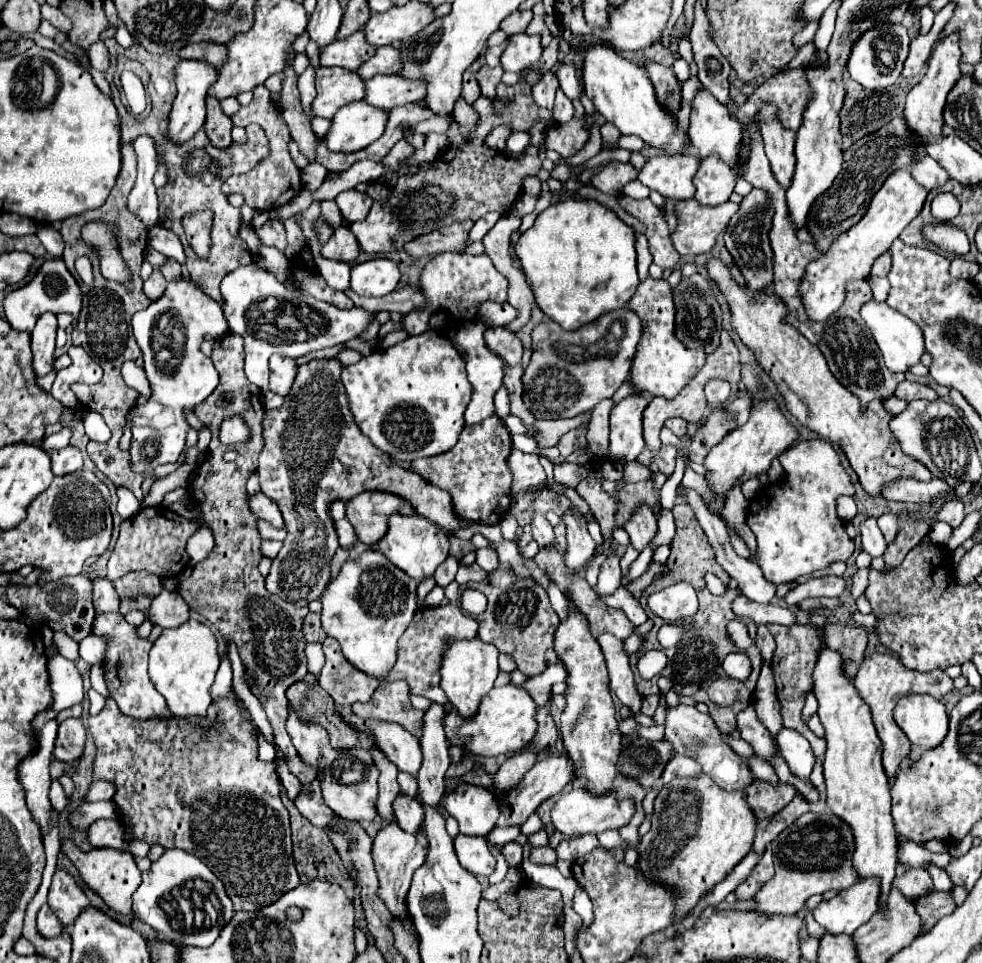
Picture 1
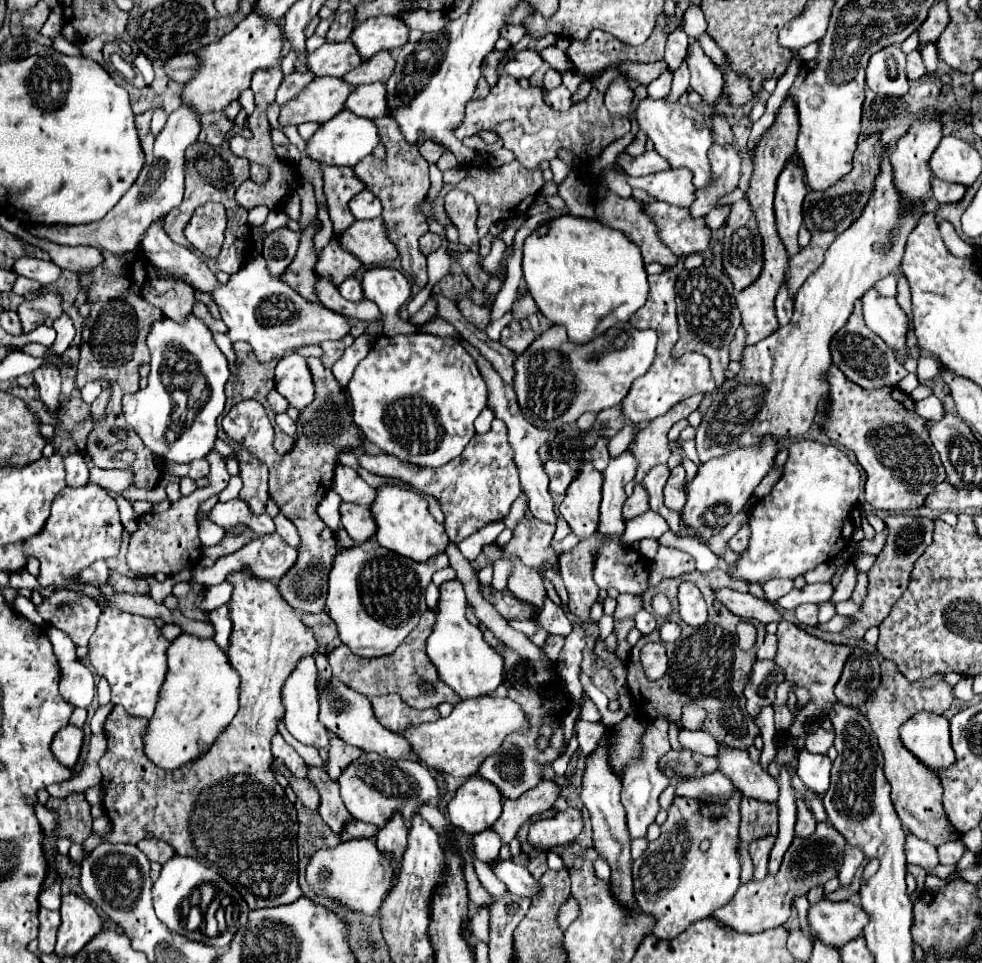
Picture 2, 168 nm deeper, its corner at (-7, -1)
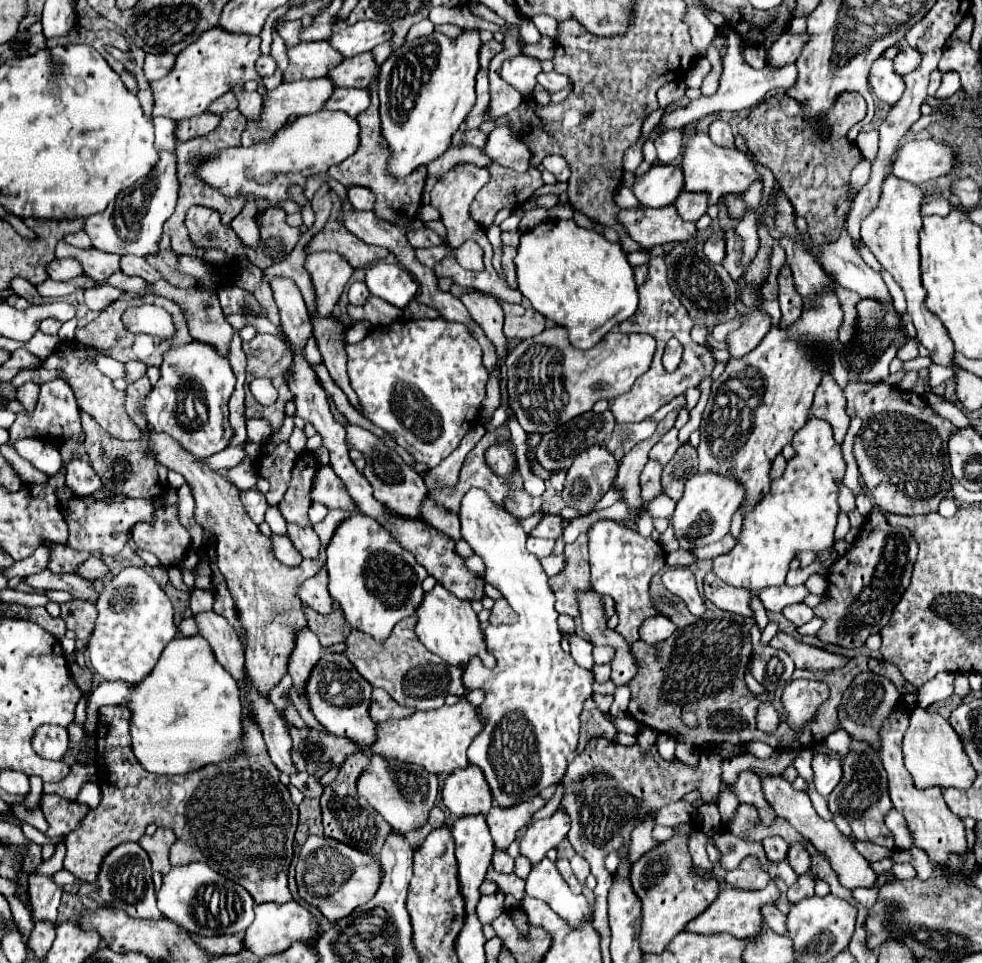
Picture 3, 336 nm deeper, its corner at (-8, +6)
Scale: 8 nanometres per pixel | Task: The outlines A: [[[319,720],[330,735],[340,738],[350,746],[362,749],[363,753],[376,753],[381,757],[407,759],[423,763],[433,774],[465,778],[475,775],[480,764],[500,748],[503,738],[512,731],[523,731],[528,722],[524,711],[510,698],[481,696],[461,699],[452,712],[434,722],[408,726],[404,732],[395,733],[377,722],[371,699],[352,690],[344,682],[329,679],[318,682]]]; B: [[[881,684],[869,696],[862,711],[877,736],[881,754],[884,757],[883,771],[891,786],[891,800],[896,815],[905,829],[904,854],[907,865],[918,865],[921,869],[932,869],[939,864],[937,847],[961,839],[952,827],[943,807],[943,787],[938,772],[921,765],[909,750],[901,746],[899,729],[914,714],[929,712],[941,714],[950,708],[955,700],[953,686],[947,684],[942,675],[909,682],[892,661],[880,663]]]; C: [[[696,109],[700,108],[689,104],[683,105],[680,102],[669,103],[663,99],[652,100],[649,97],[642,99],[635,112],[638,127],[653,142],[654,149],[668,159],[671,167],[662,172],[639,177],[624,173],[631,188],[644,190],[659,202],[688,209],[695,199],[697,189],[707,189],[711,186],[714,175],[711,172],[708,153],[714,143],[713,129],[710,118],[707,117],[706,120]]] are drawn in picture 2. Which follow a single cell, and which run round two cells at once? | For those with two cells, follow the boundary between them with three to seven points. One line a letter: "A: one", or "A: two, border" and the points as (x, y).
A: two, border (400, 733), (408, 747), (417, 760)
B: two, border (905, 831), (910, 831), (936, 847)
C: two, border (671, 167), (685, 168), (692, 175), (692, 185), (696, 189)

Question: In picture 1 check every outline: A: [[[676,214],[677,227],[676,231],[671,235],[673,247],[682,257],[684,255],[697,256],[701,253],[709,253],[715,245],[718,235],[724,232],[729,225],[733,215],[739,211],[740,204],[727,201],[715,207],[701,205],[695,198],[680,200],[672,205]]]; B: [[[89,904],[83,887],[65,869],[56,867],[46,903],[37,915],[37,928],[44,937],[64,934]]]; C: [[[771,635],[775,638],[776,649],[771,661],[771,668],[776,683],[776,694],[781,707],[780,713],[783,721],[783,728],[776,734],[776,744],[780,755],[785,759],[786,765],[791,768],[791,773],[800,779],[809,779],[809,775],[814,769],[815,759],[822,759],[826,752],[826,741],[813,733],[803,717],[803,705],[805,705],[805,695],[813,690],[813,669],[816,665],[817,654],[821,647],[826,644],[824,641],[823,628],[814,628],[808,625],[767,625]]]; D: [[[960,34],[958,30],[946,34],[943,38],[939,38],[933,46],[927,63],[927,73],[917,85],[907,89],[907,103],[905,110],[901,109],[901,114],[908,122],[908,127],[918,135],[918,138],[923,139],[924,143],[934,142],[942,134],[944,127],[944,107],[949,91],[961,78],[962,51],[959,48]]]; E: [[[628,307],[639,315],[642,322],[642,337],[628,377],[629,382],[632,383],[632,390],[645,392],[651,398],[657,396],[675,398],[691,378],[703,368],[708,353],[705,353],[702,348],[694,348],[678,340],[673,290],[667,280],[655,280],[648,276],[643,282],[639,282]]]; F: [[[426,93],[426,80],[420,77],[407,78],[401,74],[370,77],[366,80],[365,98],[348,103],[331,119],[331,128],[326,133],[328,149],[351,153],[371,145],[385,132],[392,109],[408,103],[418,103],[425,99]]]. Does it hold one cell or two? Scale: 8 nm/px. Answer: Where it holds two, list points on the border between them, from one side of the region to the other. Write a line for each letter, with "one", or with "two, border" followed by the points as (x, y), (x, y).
A: one
B: two, border (46, 901), (57, 918), (67, 928)
C: two, border (783, 726), (792, 727), (799, 731), (808, 740), (812, 753), (816, 757)
D: one
E: one
F: two, border (363, 99), (378, 108), (385, 108), (390, 111)

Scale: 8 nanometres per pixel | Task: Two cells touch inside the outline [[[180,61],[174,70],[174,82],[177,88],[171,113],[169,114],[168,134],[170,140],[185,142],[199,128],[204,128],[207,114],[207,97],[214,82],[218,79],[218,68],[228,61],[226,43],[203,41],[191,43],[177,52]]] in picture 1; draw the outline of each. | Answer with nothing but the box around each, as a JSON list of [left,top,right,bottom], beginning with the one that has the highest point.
[[177,41,228,68],[168,59,218,142]]

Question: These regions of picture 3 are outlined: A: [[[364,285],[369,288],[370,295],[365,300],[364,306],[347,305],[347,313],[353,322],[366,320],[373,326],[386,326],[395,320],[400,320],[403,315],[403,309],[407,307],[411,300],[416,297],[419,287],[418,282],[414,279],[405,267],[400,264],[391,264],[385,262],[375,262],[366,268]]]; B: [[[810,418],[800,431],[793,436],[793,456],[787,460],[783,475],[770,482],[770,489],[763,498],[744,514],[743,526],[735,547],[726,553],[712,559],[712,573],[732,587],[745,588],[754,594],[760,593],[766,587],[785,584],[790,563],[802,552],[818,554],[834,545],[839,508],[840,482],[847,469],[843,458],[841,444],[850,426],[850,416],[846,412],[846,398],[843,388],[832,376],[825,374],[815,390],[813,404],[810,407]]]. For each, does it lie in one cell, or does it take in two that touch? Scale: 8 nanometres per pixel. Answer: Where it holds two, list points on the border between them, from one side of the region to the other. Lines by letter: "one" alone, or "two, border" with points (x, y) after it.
A: two, border (370, 294), (375, 294), (402, 309)
B: two, border (811, 415), (827, 421), (832, 429), (833, 437), (840, 444)

